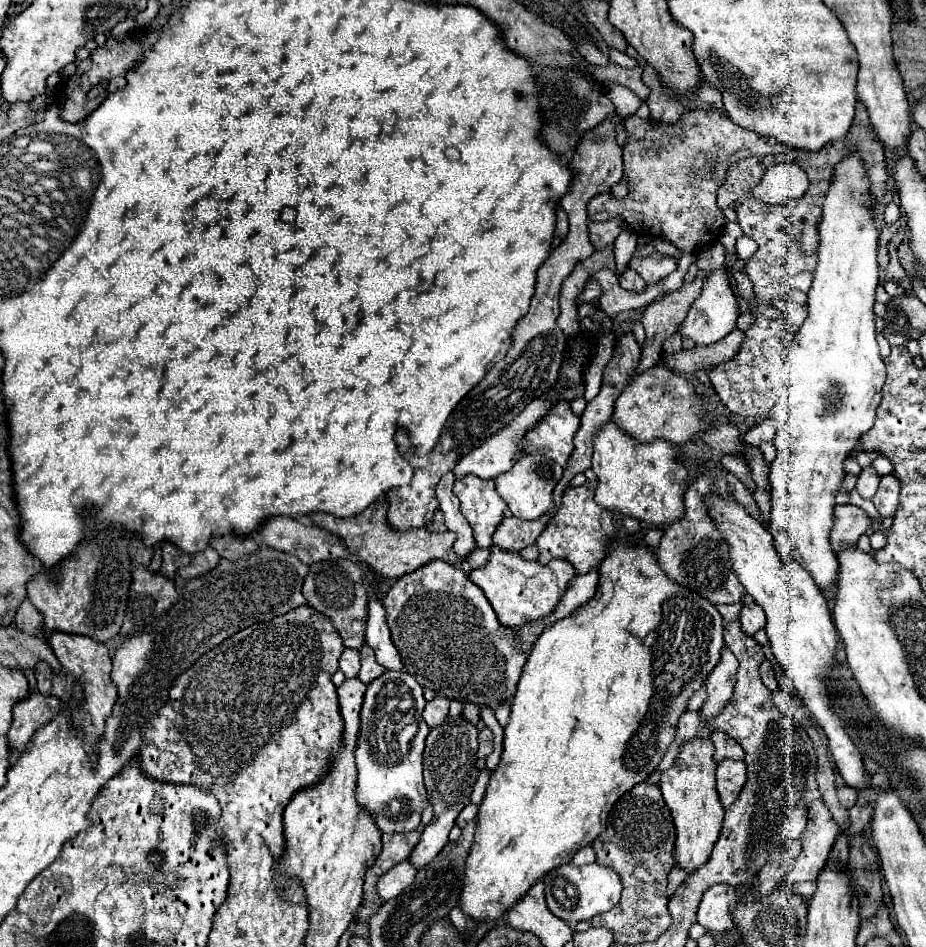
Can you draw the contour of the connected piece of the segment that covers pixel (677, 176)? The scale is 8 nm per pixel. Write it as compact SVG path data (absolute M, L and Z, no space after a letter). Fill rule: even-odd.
M692 109L684 113L682 119L674 125L648 119L646 125L642 127L646 127L646 131L644 135L640 135L640 149L630 149L630 153L626 153L626 159L624 159L624 173L628 175L632 193L626 199L616 199L610 192L594 196L587 205L588 217L590 221L600 223L620 215L640 235L652 235L652 237L670 241L680 253L700 251L716 243L716 239L720 237L726 225L726 217L724 217L724 211L716 205L716 195L720 185L726 179L728 163L732 165L752 155L782 155L788 149L784 143L780 143L774 137L756 135L748 129L734 125L724 113L706 111L706 109ZM692 169L698 169L698 175L692 175Z

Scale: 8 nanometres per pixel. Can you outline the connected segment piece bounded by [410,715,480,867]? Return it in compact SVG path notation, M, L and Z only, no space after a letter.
M462 715L448 717L440 727L434 727L426 737L426 751L424 751L424 783L428 791L430 805L434 807L434 819L424 827L420 843L412 851L410 861L416 867L428 865L440 849L448 843L448 833L456 823L458 813L470 803L472 787L480 775L476 767L476 751L478 751L478 733L480 729L466 721Z

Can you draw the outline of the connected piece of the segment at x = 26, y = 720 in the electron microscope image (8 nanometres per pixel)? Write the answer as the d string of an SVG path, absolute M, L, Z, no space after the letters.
M30 693L26 699L18 701L14 705L14 723L12 729L8 731L8 741L10 747L16 749L18 753L24 751L26 743L34 735L38 727L44 723L52 721L59 713L63 702L54 695L40 695L40 693Z

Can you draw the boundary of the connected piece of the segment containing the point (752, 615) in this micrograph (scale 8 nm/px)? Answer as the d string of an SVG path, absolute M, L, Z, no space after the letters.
M752 603L752 605L744 605L744 607L742 607L738 621L740 621L740 627L742 627L742 631L744 631L746 635L754 635L756 631L764 629L764 625L766 625L766 615L764 615L762 607L758 607L756 603Z

